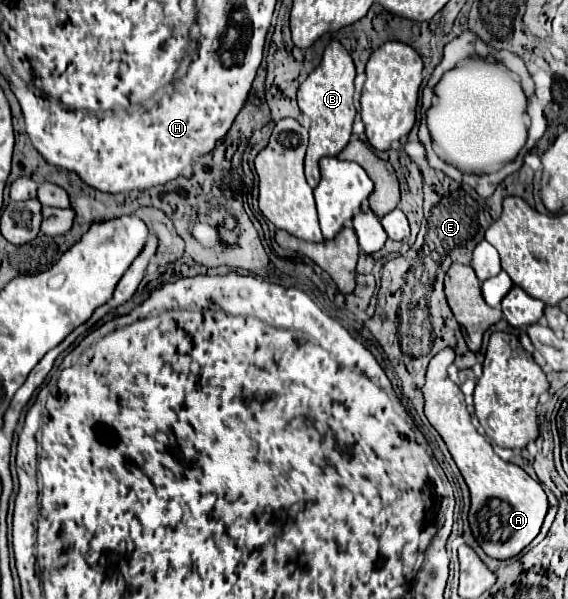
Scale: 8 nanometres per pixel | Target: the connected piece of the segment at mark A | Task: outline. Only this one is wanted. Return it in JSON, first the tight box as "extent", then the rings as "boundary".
{"extent":[423,348,547,560],"boundary":[[[443,348],[441,352],[437,352],[431,358],[431,362],[427,366],[427,382],[423,386],[425,416],[427,416],[429,424],[439,432],[443,442],[447,444],[457,468],[461,470],[461,474],[463,474],[463,478],[469,486],[469,492],[471,492],[469,524],[471,524],[473,536],[477,538],[479,546],[485,550],[487,556],[497,558],[497,560],[507,560],[507,558],[517,556],[539,534],[543,518],[547,514],[547,496],[545,496],[545,492],[543,492],[543,488],[537,480],[533,480],[519,466],[511,464],[511,458],[514,457],[512,455],[521,453],[520,449],[497,446],[485,436],[485,430],[479,424],[479,420],[477,420],[477,423],[473,423],[473,418],[467,412],[467,404],[465,404],[465,396],[463,396],[461,388],[447,376],[447,368],[453,364],[453,360],[455,360],[455,350],[453,348]]]}

